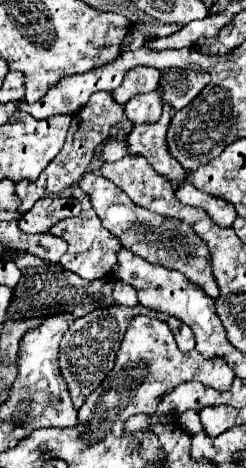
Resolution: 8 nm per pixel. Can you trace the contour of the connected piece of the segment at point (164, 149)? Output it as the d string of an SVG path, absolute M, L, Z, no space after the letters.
M162 100L162 116L156 124L136 124L128 136L130 142L130 154L144 156L152 168L166 176L174 186L180 186L184 178L184 168L178 164L178 160L168 152L168 140L166 132L172 122L174 108Z

